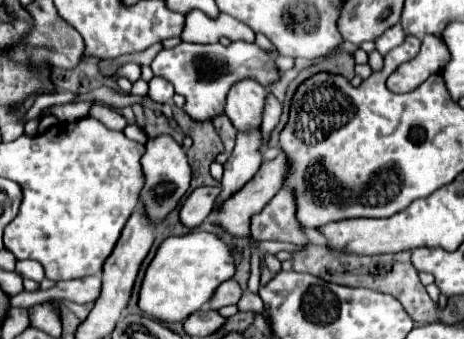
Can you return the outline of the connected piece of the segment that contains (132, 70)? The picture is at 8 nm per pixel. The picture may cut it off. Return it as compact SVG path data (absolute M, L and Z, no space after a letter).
M124 64L122 68L118 68L114 78L116 76L126 76L130 82L136 82L140 78L140 66L138 64Z

